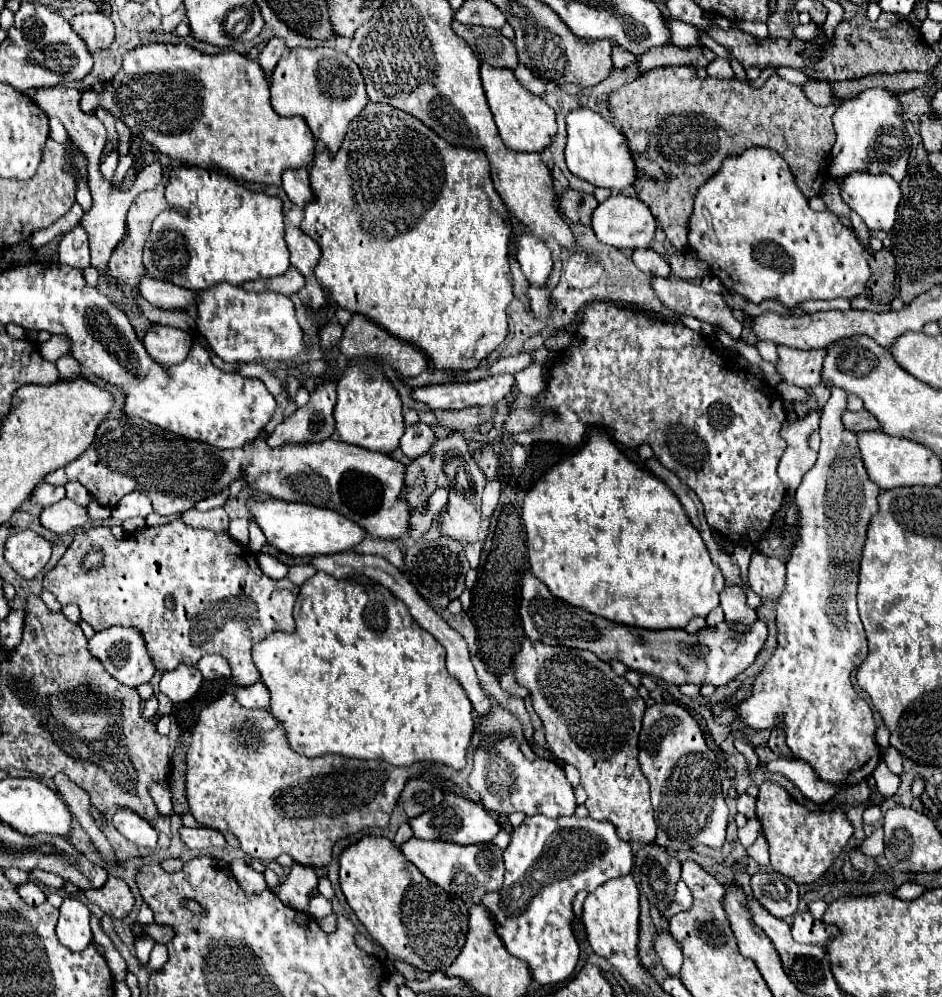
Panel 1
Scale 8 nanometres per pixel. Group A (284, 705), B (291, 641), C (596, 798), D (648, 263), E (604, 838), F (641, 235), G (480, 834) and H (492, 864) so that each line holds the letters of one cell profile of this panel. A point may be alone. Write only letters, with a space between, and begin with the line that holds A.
A B
C
D
E
F
G
H

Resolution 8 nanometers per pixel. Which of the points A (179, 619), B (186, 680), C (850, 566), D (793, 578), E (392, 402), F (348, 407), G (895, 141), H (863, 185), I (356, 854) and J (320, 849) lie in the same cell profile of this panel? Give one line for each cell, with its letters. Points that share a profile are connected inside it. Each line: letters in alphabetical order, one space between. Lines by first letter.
A
B
C D
E F
G
H
I
J

